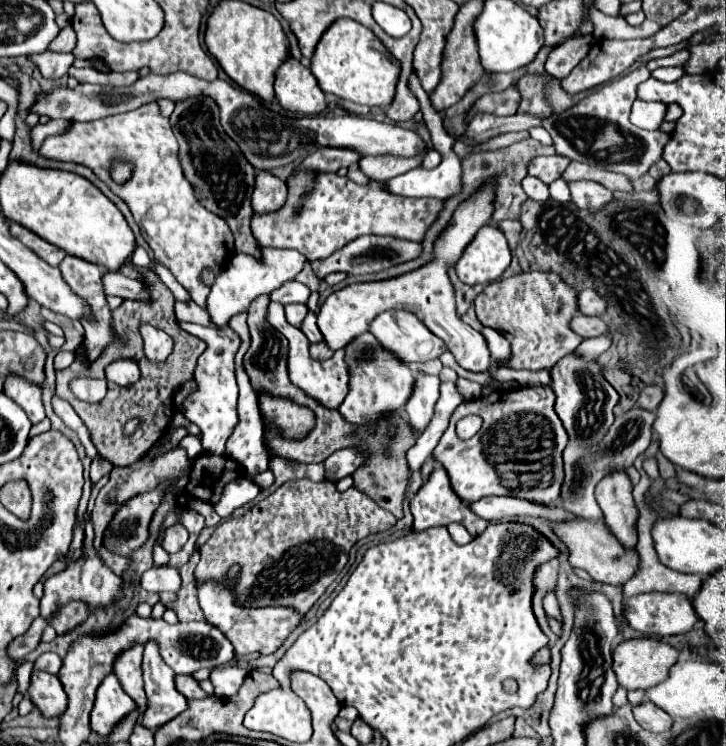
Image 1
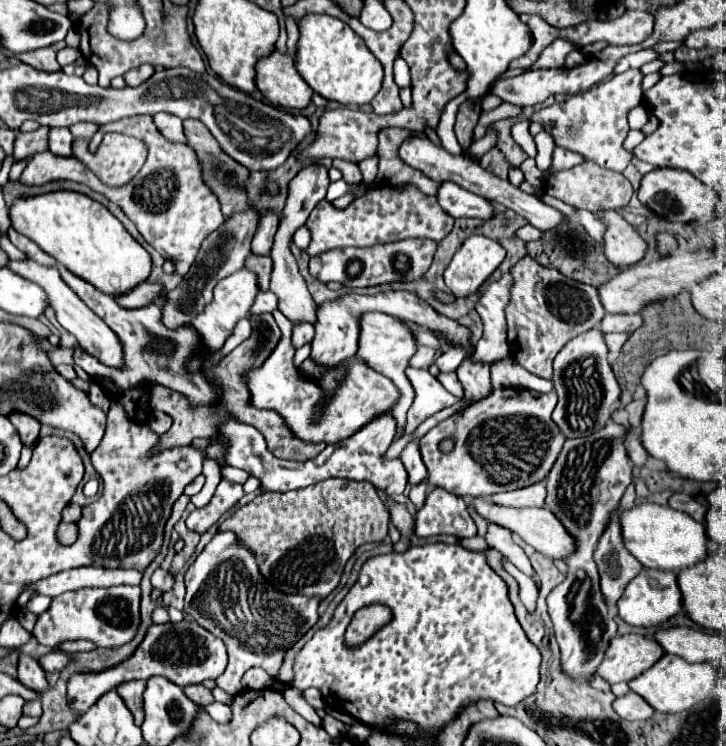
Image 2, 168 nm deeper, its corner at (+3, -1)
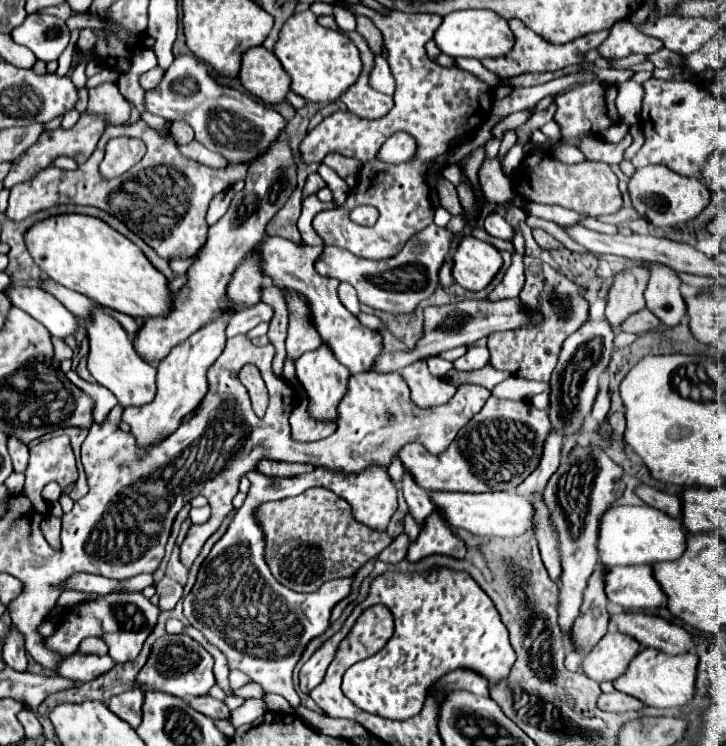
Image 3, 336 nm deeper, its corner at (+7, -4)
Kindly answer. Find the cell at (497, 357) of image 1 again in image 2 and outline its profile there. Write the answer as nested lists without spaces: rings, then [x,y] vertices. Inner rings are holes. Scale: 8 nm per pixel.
[[[501,358],[491,364],[491,386],[493,388],[529,388],[537,392],[551,392],[553,384],[543,380],[521,368],[521,364],[513,358]]]

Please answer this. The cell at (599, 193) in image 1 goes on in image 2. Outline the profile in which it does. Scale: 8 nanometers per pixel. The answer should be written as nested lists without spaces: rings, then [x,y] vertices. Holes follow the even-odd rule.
[[[597,210],[595,216],[605,224],[605,256],[613,266],[635,266],[645,256],[645,242],[617,210]]]

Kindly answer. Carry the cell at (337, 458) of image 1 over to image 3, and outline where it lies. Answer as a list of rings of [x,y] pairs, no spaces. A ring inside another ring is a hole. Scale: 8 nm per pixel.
[[[417,361],[405,369],[401,369],[401,375],[405,377],[409,389],[411,389],[411,399],[419,407],[435,407],[447,403],[457,387],[451,385],[445,379],[439,379],[429,373],[425,361]]]

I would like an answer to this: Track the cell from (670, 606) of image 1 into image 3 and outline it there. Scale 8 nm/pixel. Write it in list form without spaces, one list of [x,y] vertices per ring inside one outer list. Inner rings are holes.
[[[649,565],[605,567],[605,593],[613,605],[627,611],[655,609],[667,603]]]

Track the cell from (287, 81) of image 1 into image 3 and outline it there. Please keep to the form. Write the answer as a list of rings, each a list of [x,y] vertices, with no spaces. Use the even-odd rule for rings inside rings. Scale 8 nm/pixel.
[[[251,47],[241,55],[241,85],[263,103],[279,103],[289,91],[289,75],[279,59],[265,47]]]

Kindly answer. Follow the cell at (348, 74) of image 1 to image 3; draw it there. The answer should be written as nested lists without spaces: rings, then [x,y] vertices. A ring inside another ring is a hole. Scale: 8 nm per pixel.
[[[313,11],[293,13],[281,27],[279,39],[273,49],[283,69],[291,77],[291,91],[313,103],[333,103],[347,91],[361,73],[361,59],[353,41],[339,33],[321,27]]]

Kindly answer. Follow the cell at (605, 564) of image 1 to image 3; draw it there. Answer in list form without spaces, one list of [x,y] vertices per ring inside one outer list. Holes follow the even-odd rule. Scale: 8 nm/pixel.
[[[515,489],[489,493],[433,491],[431,501],[449,527],[463,527],[481,537],[515,537],[517,533],[533,531],[533,507],[529,505],[529,499]]]

